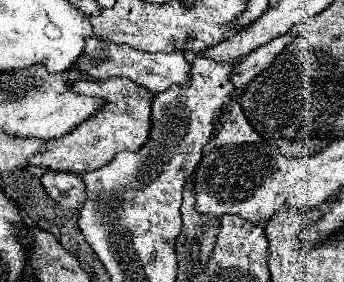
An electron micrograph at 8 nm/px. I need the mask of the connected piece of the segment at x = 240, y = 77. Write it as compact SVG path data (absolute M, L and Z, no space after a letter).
M286 32L274 40L270 40L266 46L260 46L254 50L254 54L246 56L240 66L236 66L234 74L232 74L232 82L236 88L244 88L254 76L258 76L260 72L264 72L276 58L278 54L282 54L282 50L286 50L286 46L294 40L294 32Z

